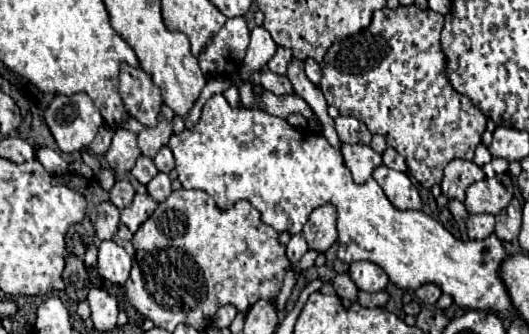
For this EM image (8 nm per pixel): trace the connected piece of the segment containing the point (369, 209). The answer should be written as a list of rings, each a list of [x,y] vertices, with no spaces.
[[[213,94],[203,106],[199,122],[193,128],[185,128],[183,132],[173,134],[169,140],[169,148],[175,156],[175,170],[179,174],[183,188],[207,192],[223,210],[247,198],[261,212],[261,220],[265,224],[273,226],[279,234],[289,232],[293,236],[301,232],[301,228],[305,226],[305,222],[309,220],[311,212],[317,206],[333,204],[337,210],[337,232],[339,232],[337,256],[343,262],[347,264],[353,264],[357,260],[373,262],[381,266],[387,272],[389,280],[395,282],[399,288],[417,290],[423,284],[435,282],[437,286],[441,286],[445,294],[449,294],[455,300],[455,304],[463,308],[497,310],[499,314],[513,312],[507,290],[497,274],[507,252],[495,234],[491,234],[485,240],[469,240],[461,244],[461,240],[453,238],[437,220],[423,214],[421,210],[395,208],[373,178],[369,178],[365,184],[355,184],[349,174],[349,168],[341,158],[341,152],[333,148],[323,134],[311,128],[293,128],[287,124],[287,120],[269,116],[261,110],[231,108],[221,94]]]

